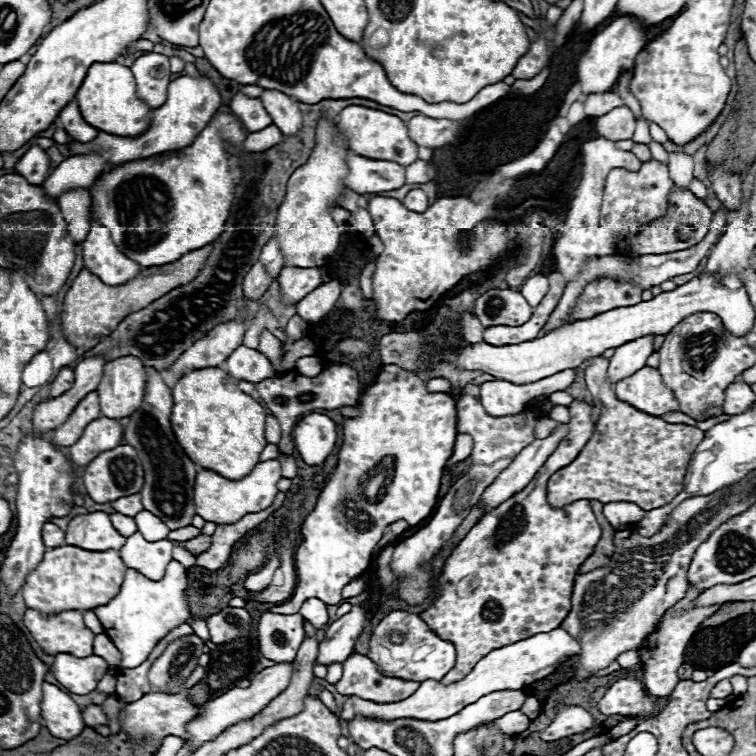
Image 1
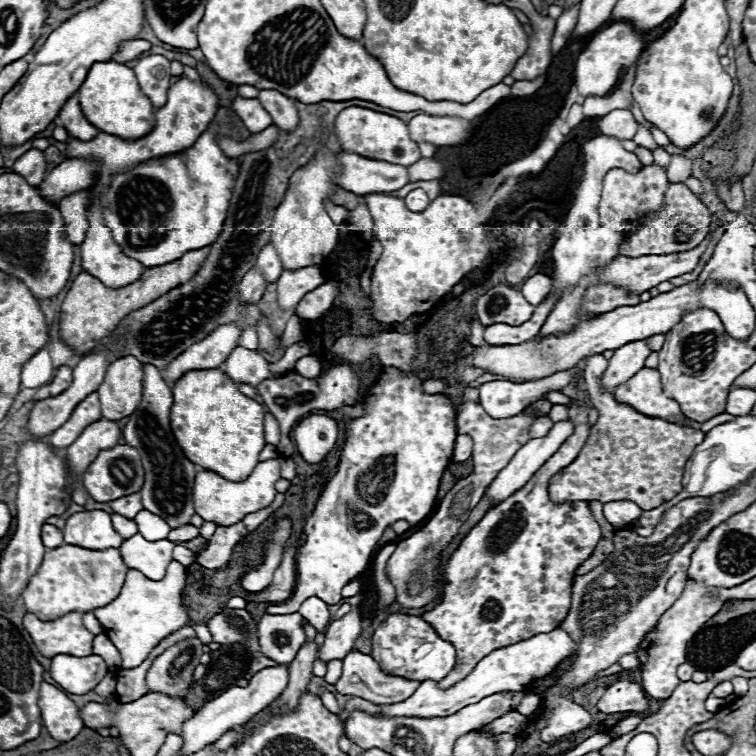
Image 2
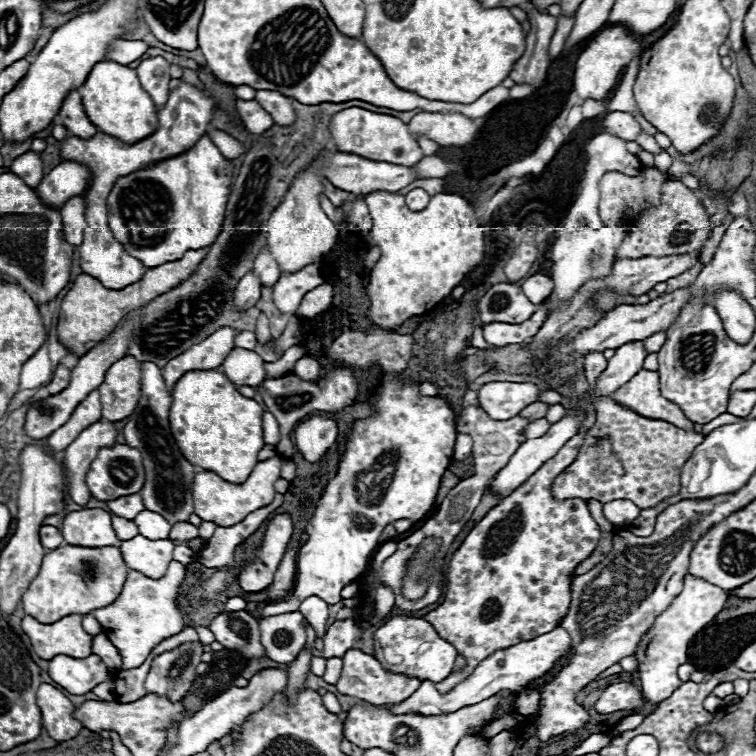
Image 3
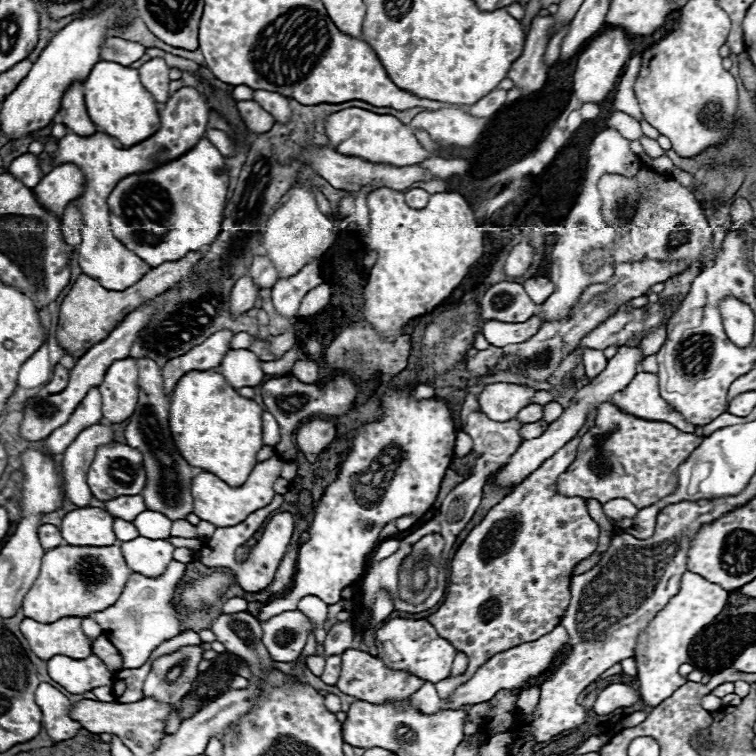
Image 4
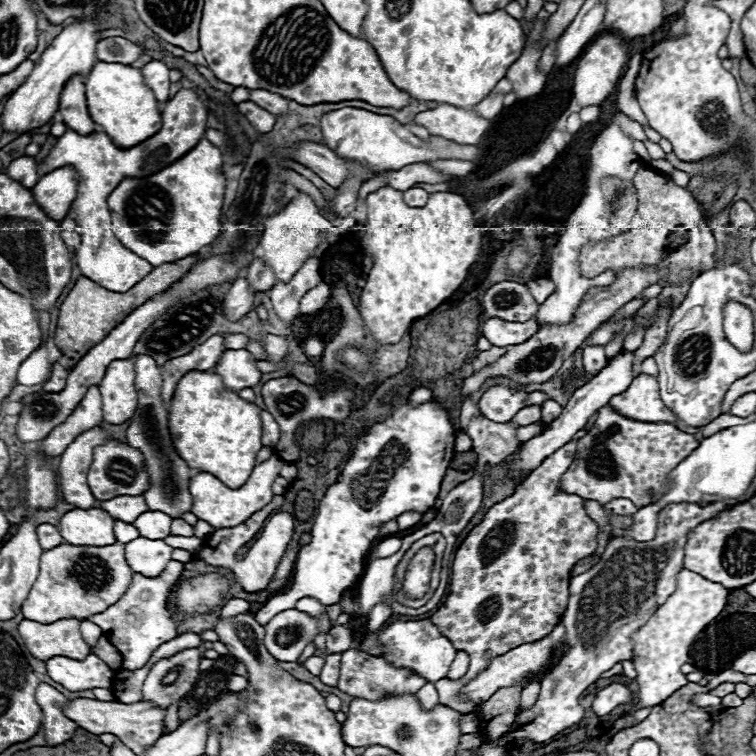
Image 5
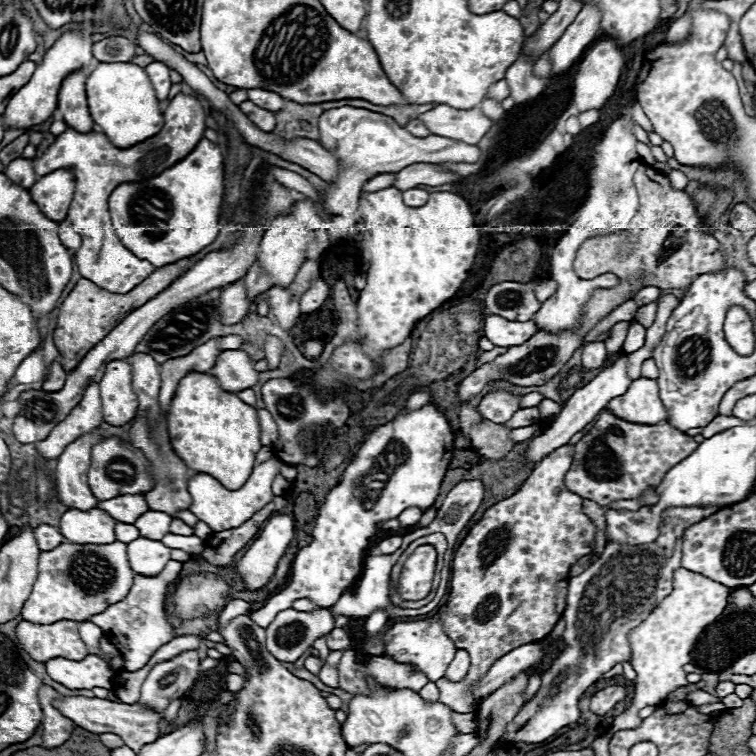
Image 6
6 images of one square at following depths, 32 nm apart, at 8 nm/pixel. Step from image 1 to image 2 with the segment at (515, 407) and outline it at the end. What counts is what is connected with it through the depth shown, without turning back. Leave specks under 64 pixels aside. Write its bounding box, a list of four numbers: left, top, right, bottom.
[480,370,572,418]

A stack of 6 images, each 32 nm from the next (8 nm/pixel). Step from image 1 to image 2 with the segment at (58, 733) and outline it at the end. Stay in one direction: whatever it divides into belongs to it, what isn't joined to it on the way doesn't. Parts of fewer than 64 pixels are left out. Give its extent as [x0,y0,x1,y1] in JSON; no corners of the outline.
[40,682,84,740]

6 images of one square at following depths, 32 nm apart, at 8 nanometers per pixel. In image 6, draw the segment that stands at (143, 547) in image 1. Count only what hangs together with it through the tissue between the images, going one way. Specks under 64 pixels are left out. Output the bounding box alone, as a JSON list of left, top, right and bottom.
[126,536,170,576]

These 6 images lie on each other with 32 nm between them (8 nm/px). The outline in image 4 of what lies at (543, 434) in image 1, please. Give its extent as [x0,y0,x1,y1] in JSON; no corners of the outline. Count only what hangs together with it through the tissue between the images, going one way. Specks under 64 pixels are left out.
[520,420,548,440]

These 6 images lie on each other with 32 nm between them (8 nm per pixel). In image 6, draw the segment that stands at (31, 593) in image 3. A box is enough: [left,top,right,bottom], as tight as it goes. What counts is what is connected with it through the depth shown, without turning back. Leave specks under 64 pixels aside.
[22,542,134,624]

